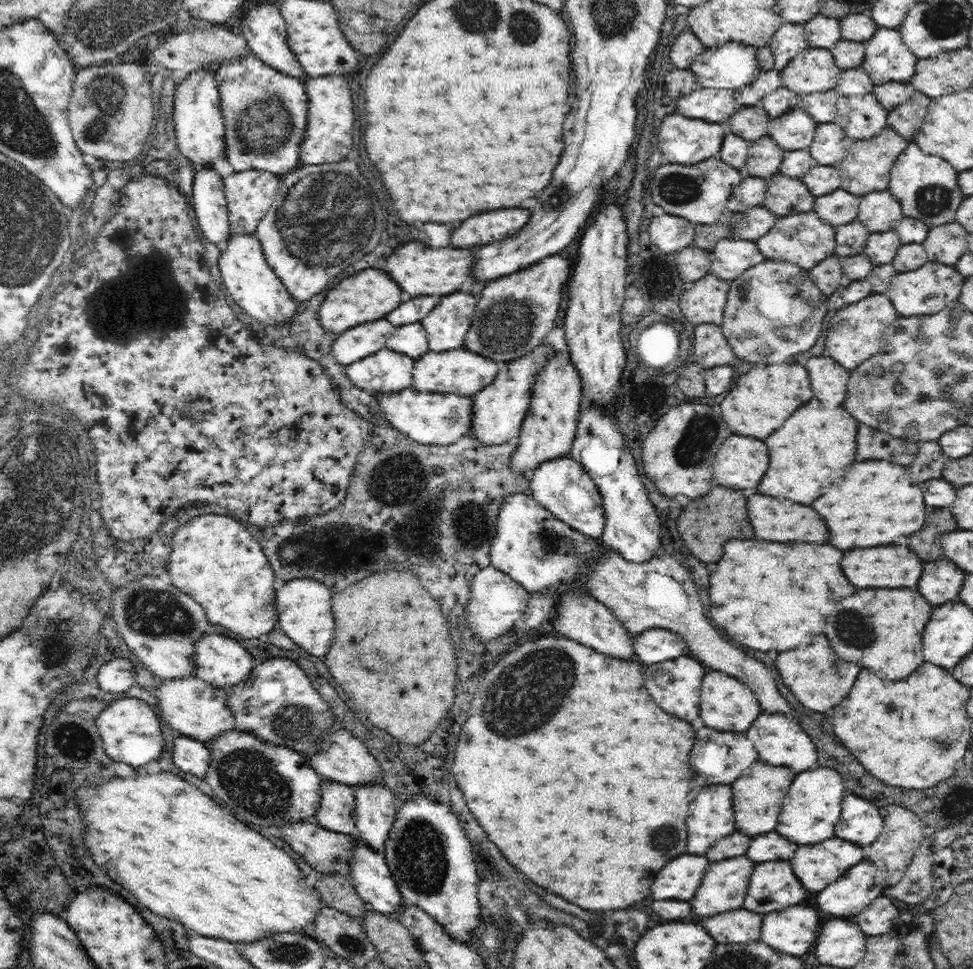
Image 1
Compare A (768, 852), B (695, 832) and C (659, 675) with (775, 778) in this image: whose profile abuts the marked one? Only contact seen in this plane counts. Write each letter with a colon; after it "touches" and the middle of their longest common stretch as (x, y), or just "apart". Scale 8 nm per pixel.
A: touches (763, 832)
B: touches (732, 808)
C: apart

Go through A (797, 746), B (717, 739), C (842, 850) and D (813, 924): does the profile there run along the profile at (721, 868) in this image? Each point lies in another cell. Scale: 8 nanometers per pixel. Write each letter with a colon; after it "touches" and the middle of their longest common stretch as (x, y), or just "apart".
A: apart
B: apart
C: apart
D: apart

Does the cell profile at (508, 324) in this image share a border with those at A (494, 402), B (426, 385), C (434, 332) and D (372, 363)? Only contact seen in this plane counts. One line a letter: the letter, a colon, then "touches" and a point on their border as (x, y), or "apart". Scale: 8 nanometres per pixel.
A: touches (520, 356)
B: touches (480, 354)
C: touches (471, 322)
D: apart

